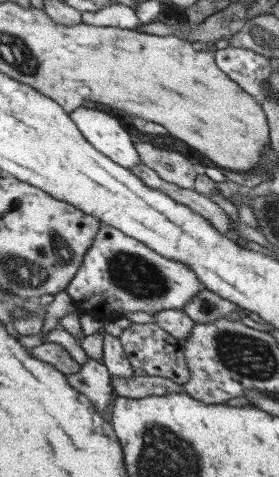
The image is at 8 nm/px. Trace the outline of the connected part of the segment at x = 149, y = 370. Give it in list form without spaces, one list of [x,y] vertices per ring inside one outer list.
[[[131,323],[118,337],[119,343],[126,355],[127,361],[145,371],[147,376],[161,376],[182,385],[189,378],[189,369],[185,363],[184,349],[175,337],[162,331],[155,323]]]

